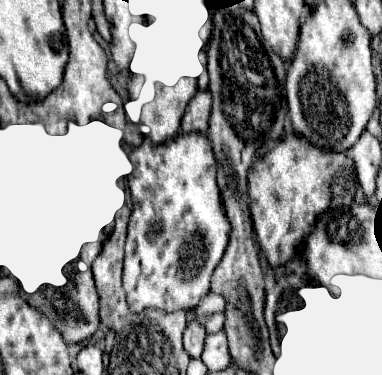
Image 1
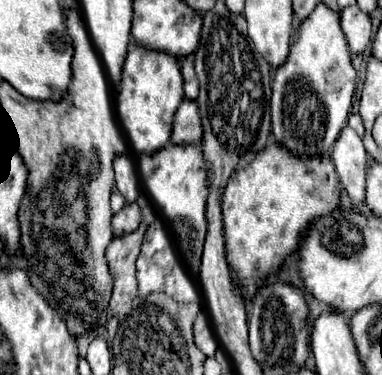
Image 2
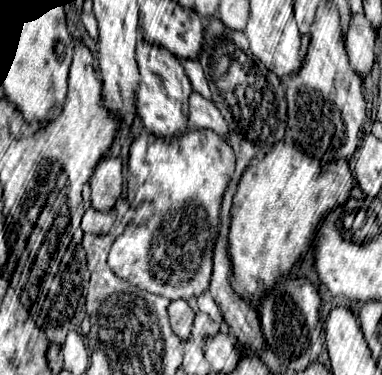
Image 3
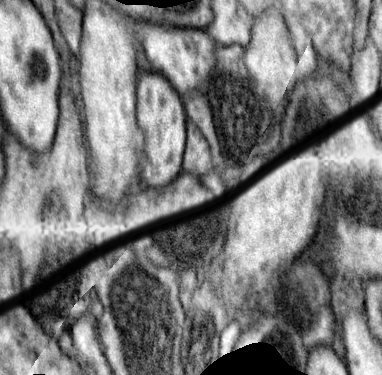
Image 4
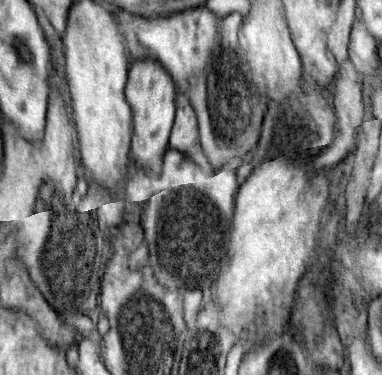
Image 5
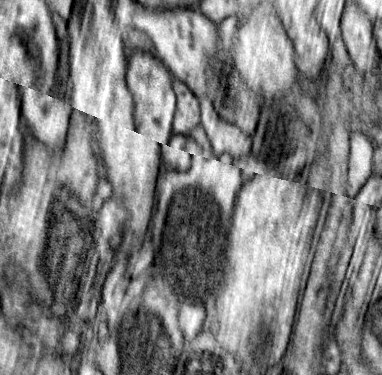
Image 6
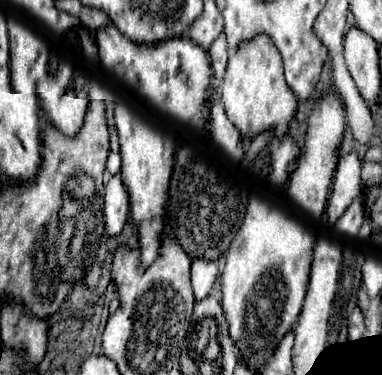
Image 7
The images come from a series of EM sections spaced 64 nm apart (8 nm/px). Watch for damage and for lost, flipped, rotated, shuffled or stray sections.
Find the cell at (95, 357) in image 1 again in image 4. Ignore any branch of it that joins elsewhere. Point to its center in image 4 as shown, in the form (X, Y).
(89, 350)

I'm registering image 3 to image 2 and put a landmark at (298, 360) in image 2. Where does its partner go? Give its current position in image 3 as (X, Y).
(312, 352)

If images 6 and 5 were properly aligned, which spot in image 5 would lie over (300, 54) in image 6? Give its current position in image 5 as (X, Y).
(307, 67)

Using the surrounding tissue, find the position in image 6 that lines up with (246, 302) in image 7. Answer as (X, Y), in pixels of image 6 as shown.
(239, 337)

